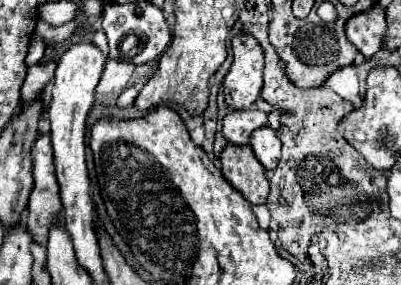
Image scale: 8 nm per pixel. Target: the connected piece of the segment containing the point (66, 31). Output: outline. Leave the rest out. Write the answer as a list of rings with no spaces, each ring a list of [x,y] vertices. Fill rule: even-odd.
[[[39,20],[39,22],[37,22],[37,30],[35,30],[35,34],[41,36],[41,38],[45,38],[45,42],[47,42],[49,46],[55,46],[55,44],[67,40],[75,30],[77,30],[77,22],[75,22],[75,20],[65,22],[65,24],[61,24],[61,26],[55,26],[55,28],[49,26],[47,22]]]

